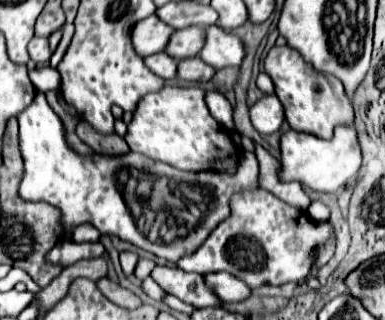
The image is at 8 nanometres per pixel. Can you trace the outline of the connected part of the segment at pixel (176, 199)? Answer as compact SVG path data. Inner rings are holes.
M36 92L32 104L24 108L24 112L18 116L20 122L20 150L24 158L26 174L20 184L20 196L24 200L42 200L52 206L58 206L62 210L62 222L66 234L72 232L78 224L90 222L94 224L102 234L116 234L122 240L128 240L160 258L166 258L170 262L178 262L182 256L188 256L194 252L208 234L230 216L230 196L240 192L244 186L244 192L258 190L258 158L254 152L242 152L240 162L236 166L236 172L184 172L170 164L154 162L148 158L142 158L136 152L128 152L124 156L102 156L94 154L92 158L80 156L66 144L62 122L58 120L56 112L50 108L42 92ZM132 168L140 168L146 172L152 172L156 176L132 176ZM160 182L170 182L174 186L156 186Z

